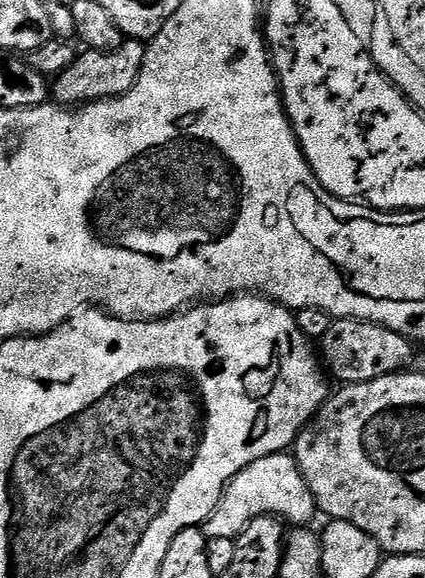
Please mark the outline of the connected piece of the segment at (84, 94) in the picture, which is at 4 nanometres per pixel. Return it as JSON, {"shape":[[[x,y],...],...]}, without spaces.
{"shape":[[[124,38],[123,44],[112,51],[83,49],[76,54],[73,65],[53,79],[53,99],[59,105],[97,103],[101,99],[115,99],[124,95],[137,81],[145,61],[146,46],[138,39]]]}

